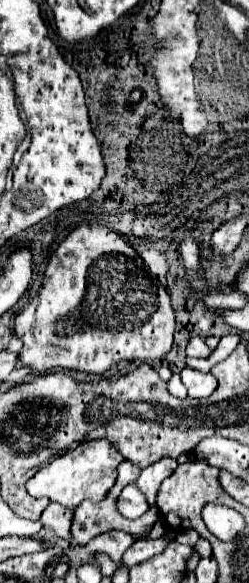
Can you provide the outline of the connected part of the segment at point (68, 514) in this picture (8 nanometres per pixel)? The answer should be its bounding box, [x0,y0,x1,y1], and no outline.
[41,504,73,542]

